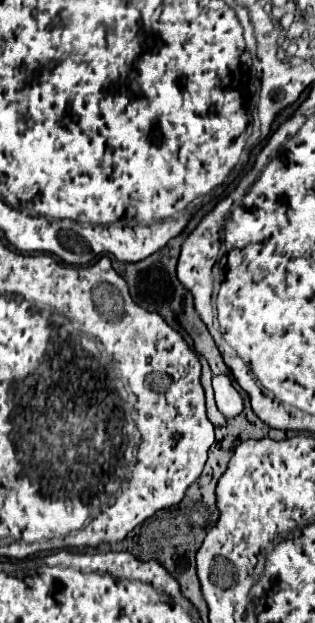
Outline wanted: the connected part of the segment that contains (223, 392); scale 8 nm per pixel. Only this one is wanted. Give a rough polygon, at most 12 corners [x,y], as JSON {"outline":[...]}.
{"outline":[[224,374],[212,378],[216,406],[226,418],[242,412],[242,396]]}

